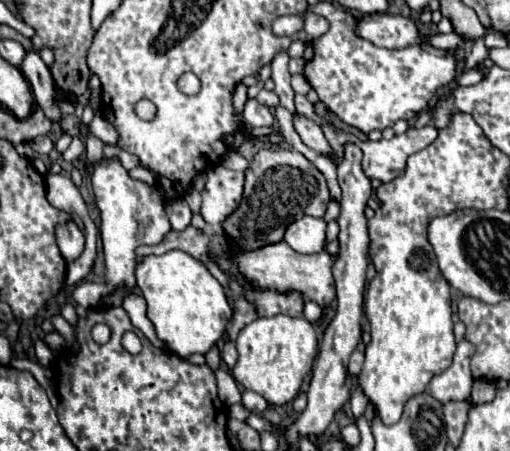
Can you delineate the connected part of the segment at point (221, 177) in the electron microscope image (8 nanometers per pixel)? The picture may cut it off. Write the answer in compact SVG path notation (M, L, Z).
M217 166L207 172L207 184L201 192L201 216L207 224L221 224L239 204L243 194L243 172Z

